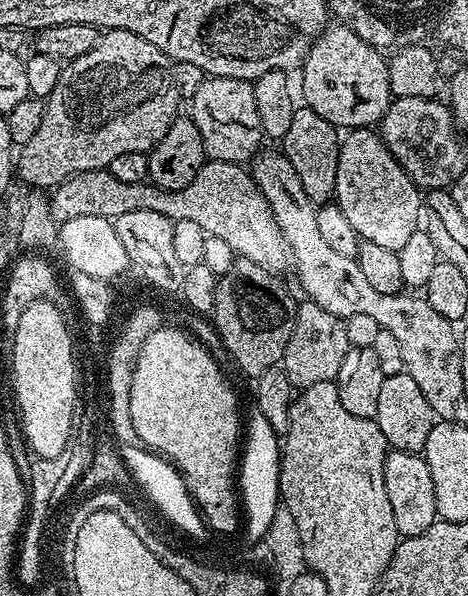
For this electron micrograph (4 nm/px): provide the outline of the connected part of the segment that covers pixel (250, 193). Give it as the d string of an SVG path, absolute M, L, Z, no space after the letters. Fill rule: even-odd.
M206 160L200 171L191 179L191 183L187 183L187 187L182 189L160 189L158 185L144 181L123 183L119 179L115 179L115 175L111 175L108 168L89 171L74 175L64 183L60 183L52 190L48 202L49 213L57 223L67 219L79 219L81 215L93 215L113 220L119 215L127 215L127 211L155 211L158 215L167 215L167 219L172 222L196 223L206 237L223 239L223 243L227 243L227 247L231 247L234 255L263 267L271 275L278 275L277 273L287 269L285 241L282 240L281 232L271 215L269 204L257 185L254 184L250 170L235 161Z

